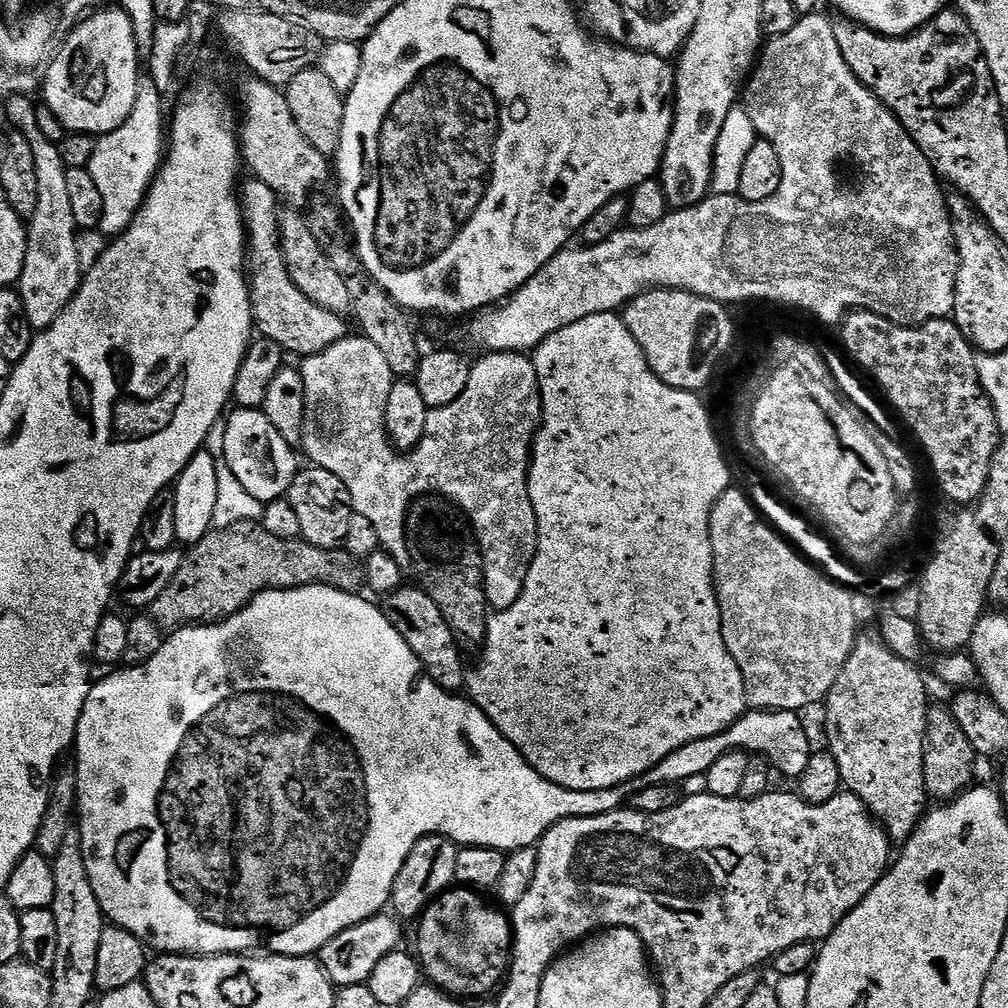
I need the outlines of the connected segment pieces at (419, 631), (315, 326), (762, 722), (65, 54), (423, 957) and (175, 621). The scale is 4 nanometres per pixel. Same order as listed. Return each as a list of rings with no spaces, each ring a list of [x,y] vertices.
[[[401,586],[385,595],[382,602],[384,617],[392,623],[394,630],[398,630],[398,634],[402,634],[402,638],[406,638],[406,646],[414,650],[430,679],[450,693],[459,693],[466,684],[466,667],[460,661],[461,645],[446,618],[442,618],[442,610],[438,610],[434,598],[430,598],[430,594],[426,594],[419,586]]]
[[[255,178],[242,188],[242,207],[246,221],[246,272],[252,290],[252,318],[259,335],[278,342],[285,353],[307,358],[326,351],[349,335],[345,317],[310,300],[294,284],[280,249],[281,201],[266,182]]]
[[[745,711],[744,715],[729,724],[726,730],[722,730],[710,738],[690,742],[679,748],[674,754],[664,758],[662,762],[655,764],[646,774],[647,783],[676,786],[679,785],[679,780],[692,780],[695,776],[703,778],[708,775],[710,766],[714,766],[714,762],[718,762],[718,758],[737,750],[752,756],[764,757],[775,771],[777,768],[784,776],[800,778],[814,753],[812,740],[808,737],[808,732],[804,729],[804,724],[800,719],[801,717],[795,712]]]
[[[113,6],[95,12],[85,15],[84,19],[76,25],[76,29],[64,39],[60,53],[54,58],[46,74],[42,93],[44,92],[43,103],[50,110],[54,110],[54,118],[58,118],[58,122],[62,122],[62,126],[69,133],[87,134],[99,138],[107,132],[118,130],[118,126],[122,126],[126,118],[130,118],[142,79],[140,73],[142,57],[136,45],[132,19],[123,8]]]
[[[456,886],[436,897],[419,917],[415,955],[423,975],[453,998],[482,996],[503,981],[510,964],[512,925],[509,917],[491,908],[479,891]]]
[[[247,520],[225,528],[213,527],[184,552],[184,561],[170,586],[158,594],[150,615],[161,628],[175,630],[189,624],[227,620],[248,601],[269,588],[301,588],[303,584],[330,584],[360,594],[365,591],[365,565],[343,547],[319,548],[303,538],[274,538],[263,523]]]

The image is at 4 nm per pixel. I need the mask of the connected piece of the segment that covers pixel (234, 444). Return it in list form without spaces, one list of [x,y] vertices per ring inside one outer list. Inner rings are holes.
[[[237,407],[235,411],[232,417],[227,417],[228,425],[226,420],[224,432],[222,431],[224,457],[230,470],[234,470],[234,478],[238,478],[238,482],[246,486],[250,495],[261,502],[287,497],[288,488],[298,471],[296,456],[292,453],[295,452],[293,445],[288,444],[286,438],[278,434],[278,430],[274,430],[264,411],[241,407]]]

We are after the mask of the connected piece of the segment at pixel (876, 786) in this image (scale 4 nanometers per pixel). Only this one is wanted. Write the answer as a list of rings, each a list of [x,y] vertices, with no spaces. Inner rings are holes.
[[[860,638],[826,697],[826,748],[840,768],[843,787],[863,802],[892,842],[907,842],[926,815],[924,732],[930,693],[918,669],[879,639]]]

